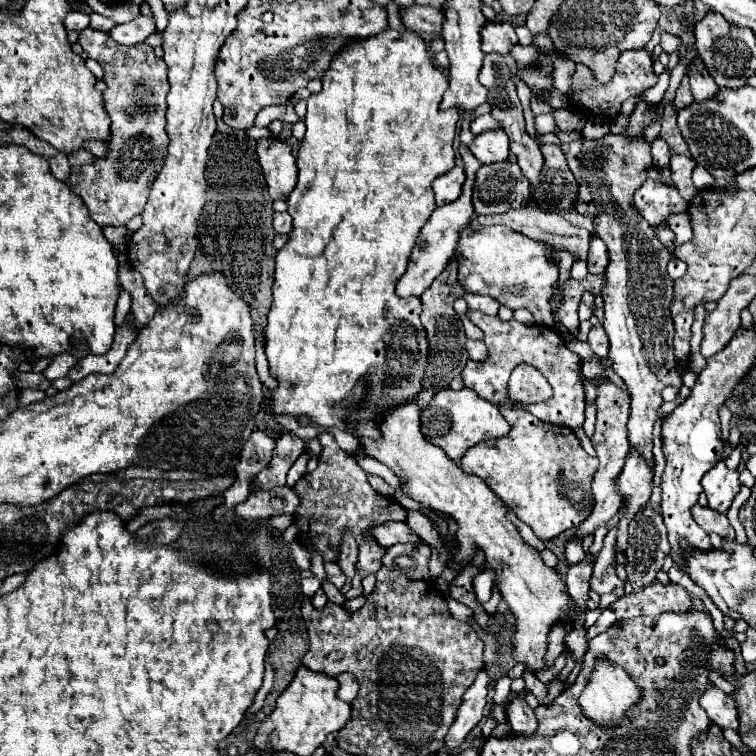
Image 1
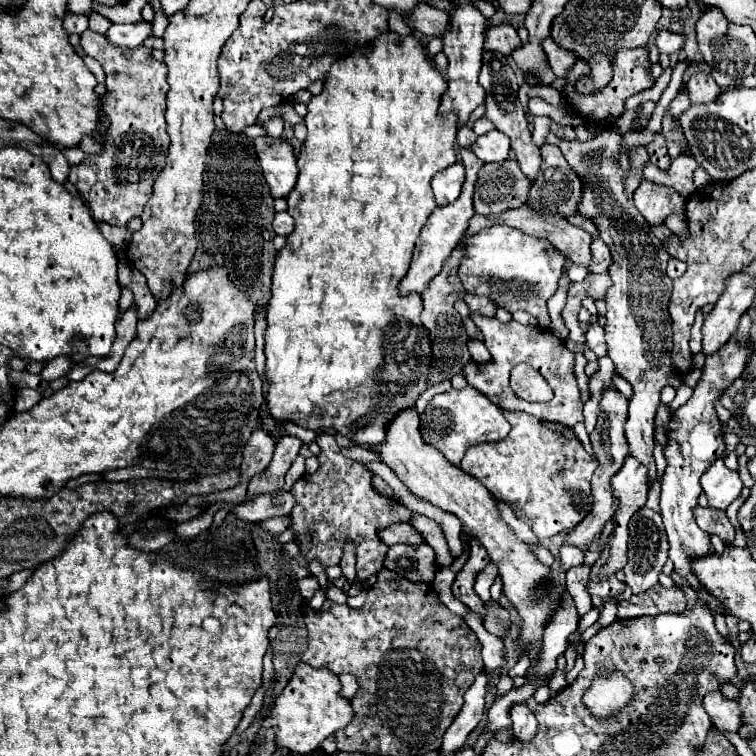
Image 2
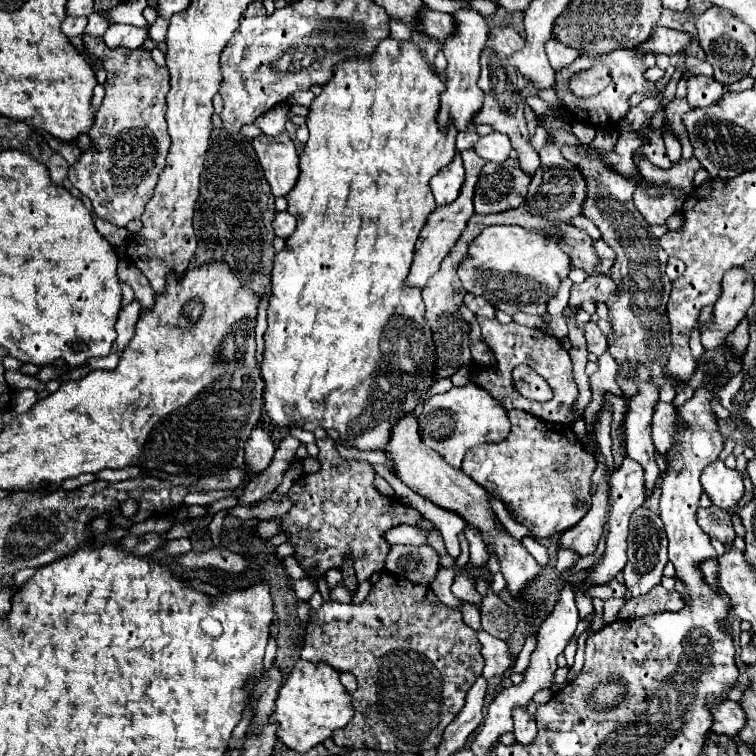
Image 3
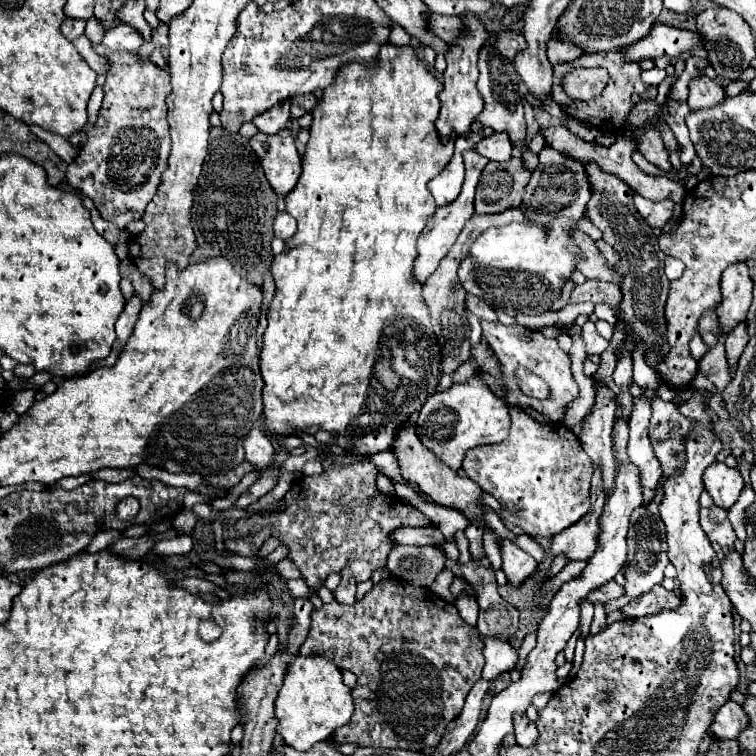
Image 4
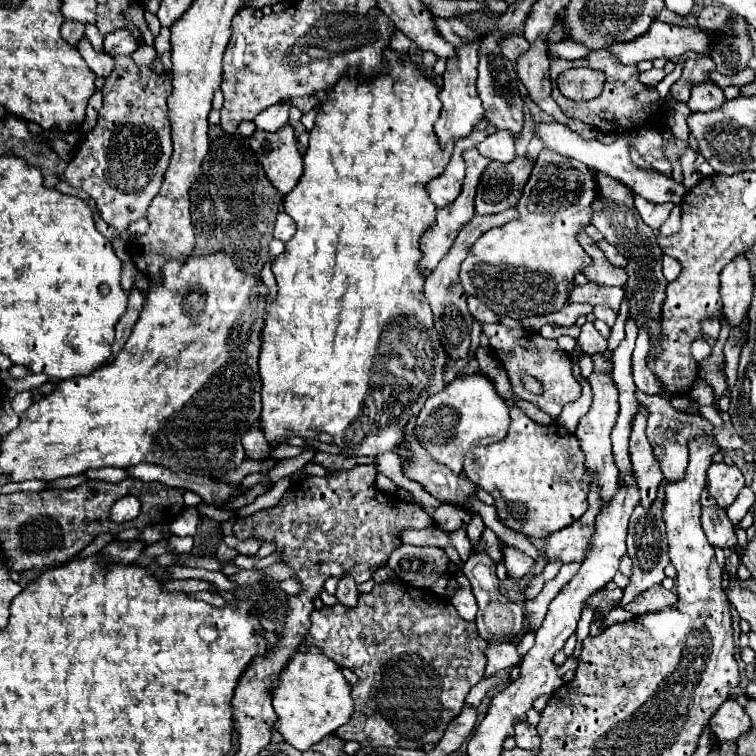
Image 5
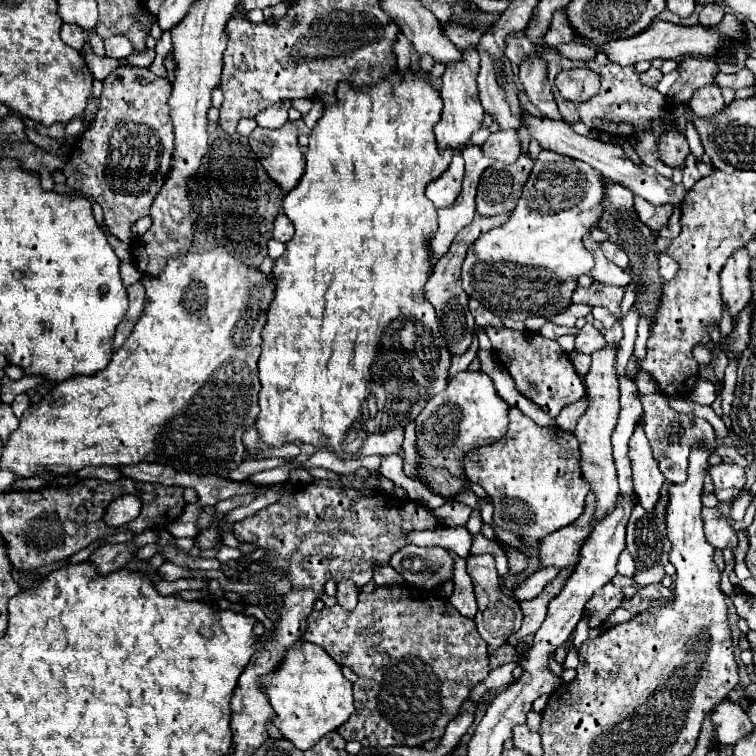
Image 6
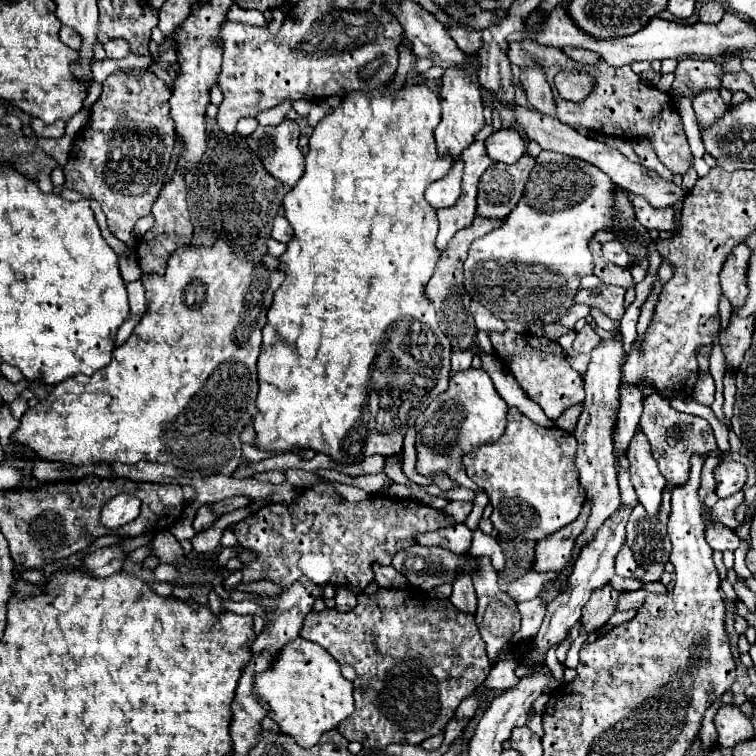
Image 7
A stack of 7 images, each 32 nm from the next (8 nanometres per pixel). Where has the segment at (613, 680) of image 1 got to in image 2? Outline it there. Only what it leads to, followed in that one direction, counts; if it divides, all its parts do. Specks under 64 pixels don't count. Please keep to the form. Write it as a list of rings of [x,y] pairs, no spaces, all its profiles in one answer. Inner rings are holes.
[[[600,670],[582,696],[582,704],[596,718],[612,718],[634,698],[632,682],[620,670]]]

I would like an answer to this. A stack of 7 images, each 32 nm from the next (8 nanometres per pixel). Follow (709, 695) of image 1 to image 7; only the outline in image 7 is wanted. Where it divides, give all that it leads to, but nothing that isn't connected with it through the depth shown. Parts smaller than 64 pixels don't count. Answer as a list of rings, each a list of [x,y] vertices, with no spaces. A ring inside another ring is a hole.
[[[724,704],[718,708],[714,714],[714,726],[718,730],[718,742],[726,748],[734,748],[738,742],[754,736],[750,718],[734,704]]]

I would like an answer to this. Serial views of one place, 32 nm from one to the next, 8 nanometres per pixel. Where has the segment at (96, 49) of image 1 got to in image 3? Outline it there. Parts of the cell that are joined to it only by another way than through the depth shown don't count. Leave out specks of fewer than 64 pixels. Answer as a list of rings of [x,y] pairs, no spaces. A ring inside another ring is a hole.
[[[84,34],[84,46],[90,56],[102,62],[108,74],[104,84],[106,96],[90,132],[94,150],[84,152],[80,162],[70,166],[68,180],[92,202],[98,218],[116,226],[126,226],[130,220],[142,216],[166,164],[170,148],[164,120],[166,94],[170,90],[168,70],[158,66],[144,48],[108,48],[102,38],[90,34]]]

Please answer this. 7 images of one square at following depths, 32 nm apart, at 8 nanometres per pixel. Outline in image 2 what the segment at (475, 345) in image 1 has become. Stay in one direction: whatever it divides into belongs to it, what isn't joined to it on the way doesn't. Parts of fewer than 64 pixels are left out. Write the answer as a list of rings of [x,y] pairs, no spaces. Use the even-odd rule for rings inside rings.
[[[468,340],[468,350],[470,350],[472,360],[478,362],[478,364],[486,364],[490,360],[488,350],[486,350],[484,342],[480,342],[480,340]]]

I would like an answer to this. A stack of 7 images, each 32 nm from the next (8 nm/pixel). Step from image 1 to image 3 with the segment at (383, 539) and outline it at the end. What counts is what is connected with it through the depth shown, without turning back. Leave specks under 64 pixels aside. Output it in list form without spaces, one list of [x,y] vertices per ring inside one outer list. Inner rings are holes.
[[[400,524],[390,528],[384,534],[388,544],[412,544],[412,546],[422,546],[426,544],[426,532],[418,530],[416,526],[408,526],[408,524]]]

